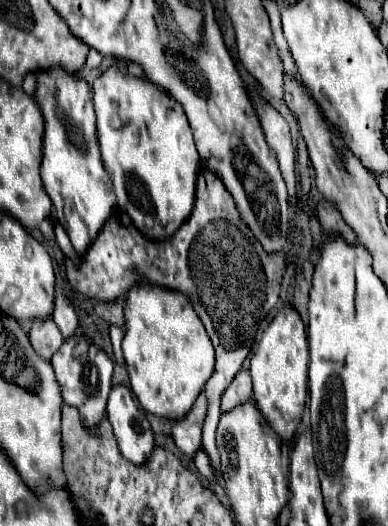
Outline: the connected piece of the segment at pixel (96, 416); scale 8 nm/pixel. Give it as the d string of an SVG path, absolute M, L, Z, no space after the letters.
M79 332L75 334L75 338L67 338L65 344L59 348L59 352L51 358L51 366L55 370L57 382L61 386L63 392L63 402L69 406L79 408L81 418L85 420L87 428L93 430L95 424L99 424L99 420L105 416L105 404L107 404L107 394L111 390L111 376L113 376L113 362L107 358L107 354L95 346L91 342L89 350L83 356L75 356L73 350L77 348L77 342L83 336L79 336Z

